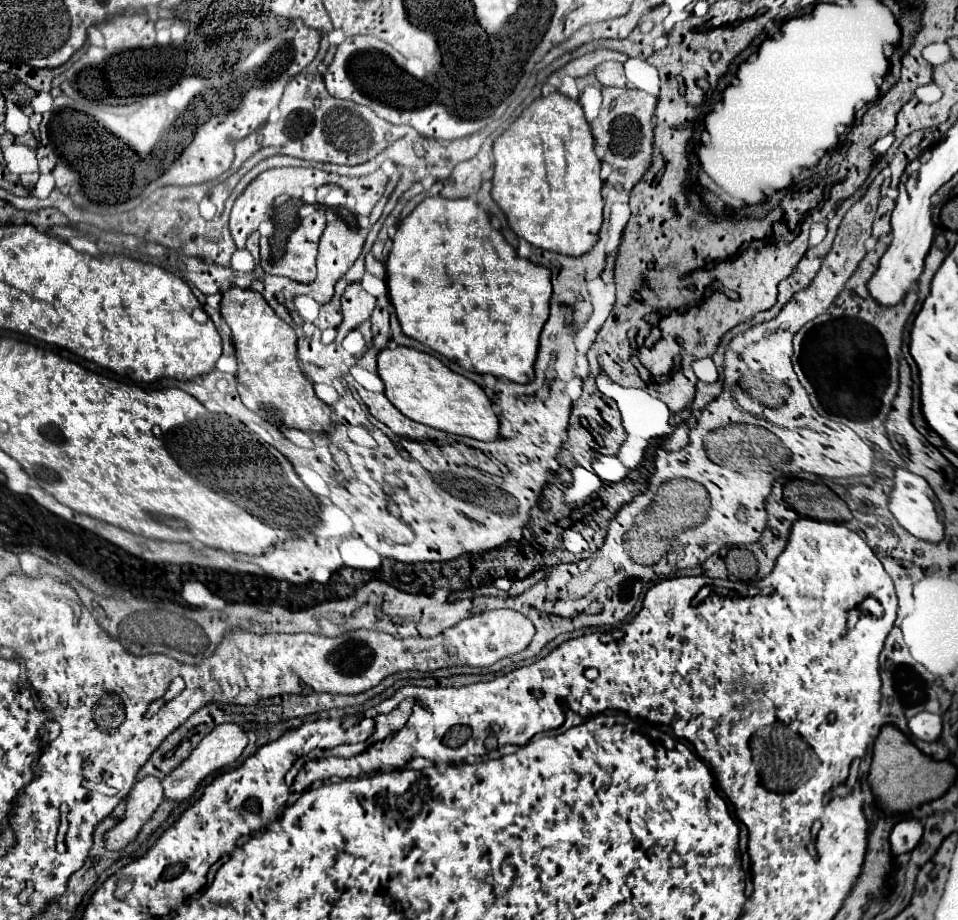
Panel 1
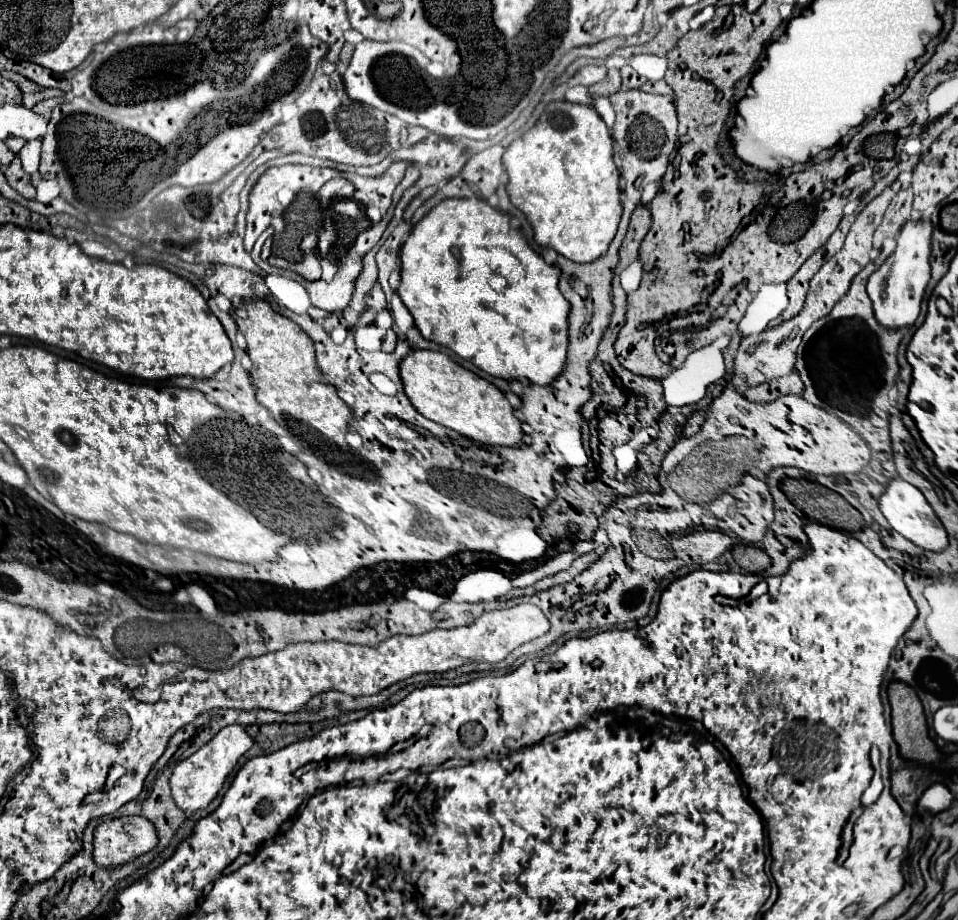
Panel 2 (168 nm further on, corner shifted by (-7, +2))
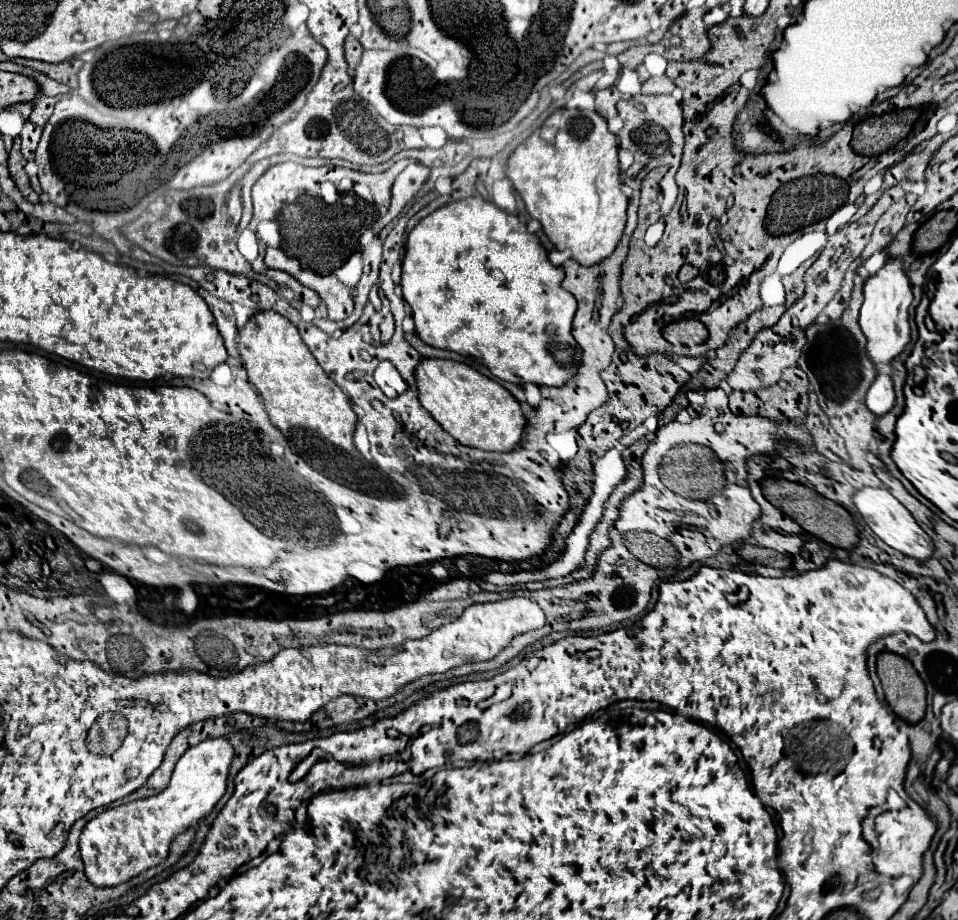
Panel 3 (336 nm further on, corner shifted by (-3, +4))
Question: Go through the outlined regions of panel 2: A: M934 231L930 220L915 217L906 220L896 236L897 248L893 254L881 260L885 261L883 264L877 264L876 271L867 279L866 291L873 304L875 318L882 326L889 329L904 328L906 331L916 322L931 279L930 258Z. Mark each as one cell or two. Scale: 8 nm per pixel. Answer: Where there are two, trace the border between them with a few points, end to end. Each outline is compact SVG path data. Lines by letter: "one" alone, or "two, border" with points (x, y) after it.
A: one

